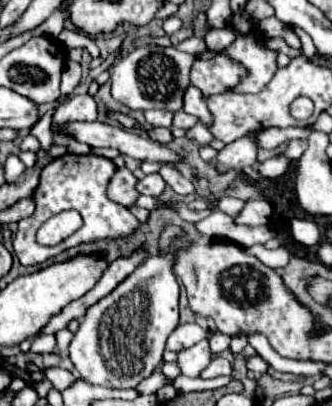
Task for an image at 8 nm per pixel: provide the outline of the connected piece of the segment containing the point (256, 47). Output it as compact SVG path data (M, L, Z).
M234 27L232 31L236 33L236 39L232 41L232 45L222 49L222 53L226 53L232 61L238 61L240 65L244 65L248 75L246 79L242 79L242 83L238 83L238 87L232 87L230 91L232 93L258 93L278 69L276 67L278 51L268 49L252 33L242 33Z

